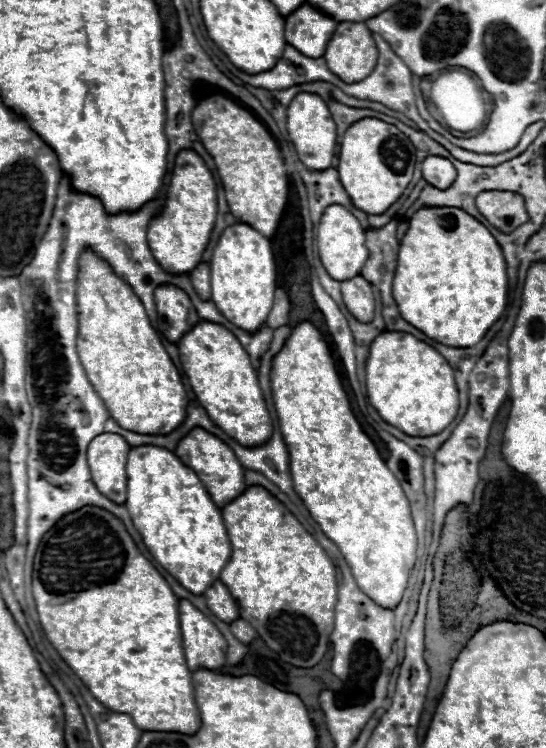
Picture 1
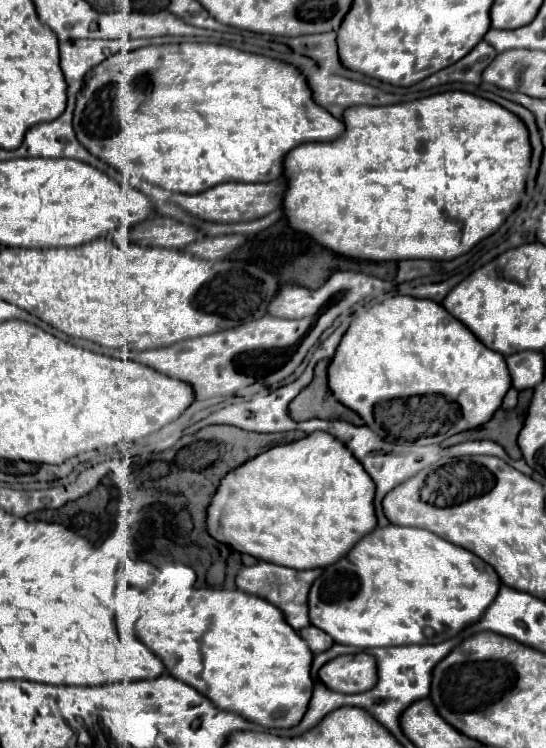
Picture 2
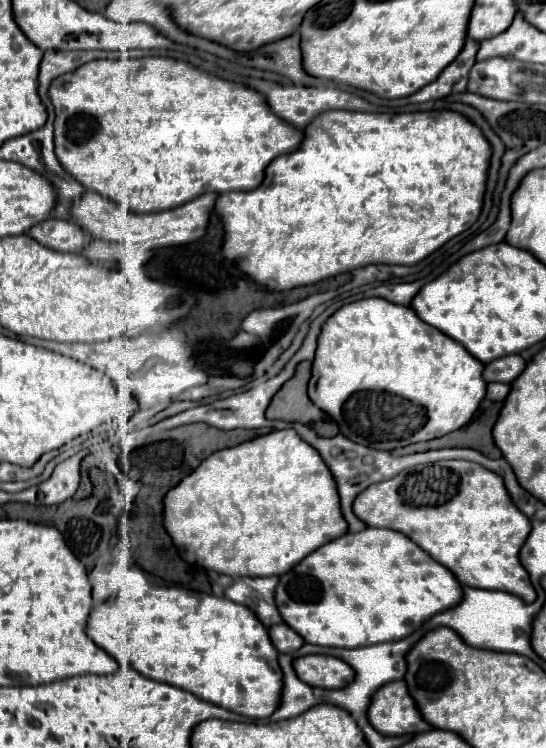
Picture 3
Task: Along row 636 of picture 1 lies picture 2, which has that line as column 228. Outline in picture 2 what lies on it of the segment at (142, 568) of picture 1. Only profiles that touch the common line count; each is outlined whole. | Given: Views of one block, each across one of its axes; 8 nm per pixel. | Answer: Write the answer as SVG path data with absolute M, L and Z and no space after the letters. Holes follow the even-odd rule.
M198 42L146 46L146 48L138 48L132 52L118 52L114 56L110 56L106 60L106 68L102 62L94 70L88 72L84 88L80 90L80 94L76 98L72 124L74 124L74 132L76 132L78 142L92 156L100 158L102 162L106 162L112 168L116 168L118 172L122 172L124 180L138 176L152 186L158 186L158 188L170 190L170 192L182 192L182 194L198 194L198 192L212 188L214 184L220 184L220 182L270 182L270 180L278 180L282 174L284 156L292 148L296 148L298 144L304 144L304 142L334 140L342 134L342 128L344 128L344 124L340 120L336 120L330 112L326 112L324 108L318 108L318 104L310 96L310 88L306 88L306 78L302 76L302 72L298 72L298 68L284 64L284 62L278 62L278 60L272 60L272 58L266 58L266 56L240 52L236 48L216 46L216 44L198 44Z

